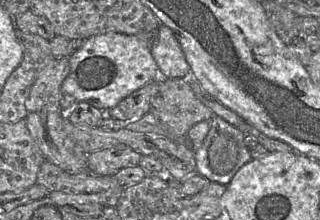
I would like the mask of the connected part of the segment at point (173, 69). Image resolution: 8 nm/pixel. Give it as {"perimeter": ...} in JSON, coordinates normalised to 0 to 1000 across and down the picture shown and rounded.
{"perimeter":[[[519,114],[491,136],[472,245],[509,359],[572,355],[597,323],[544,141]]]}

